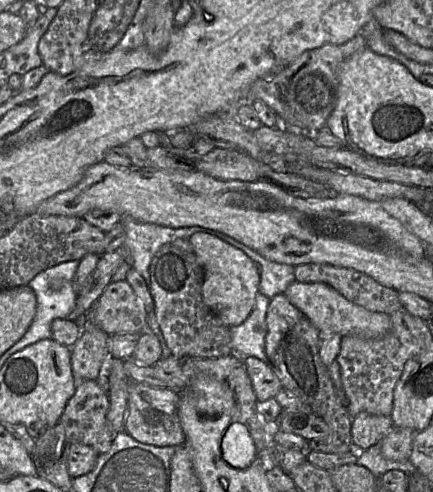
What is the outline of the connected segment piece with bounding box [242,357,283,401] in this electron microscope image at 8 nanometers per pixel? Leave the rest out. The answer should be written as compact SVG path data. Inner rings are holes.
M255 357L242 358L258 401L274 398L283 386L270 364Z

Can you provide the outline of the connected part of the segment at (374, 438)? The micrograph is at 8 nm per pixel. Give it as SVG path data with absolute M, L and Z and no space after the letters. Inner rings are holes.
M360 412L352 420L353 451L367 450L377 444L393 427L391 416Z

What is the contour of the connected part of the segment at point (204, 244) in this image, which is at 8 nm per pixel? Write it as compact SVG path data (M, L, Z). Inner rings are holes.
M197 232L189 242L204 271L202 295L205 305L229 328L242 324L251 314L259 292L260 272L245 252L220 238Z

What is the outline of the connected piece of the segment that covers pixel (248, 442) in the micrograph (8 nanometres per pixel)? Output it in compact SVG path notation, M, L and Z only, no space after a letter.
M232 422L227 428L221 448L223 459L237 469L247 468L257 456L249 430L238 422Z

